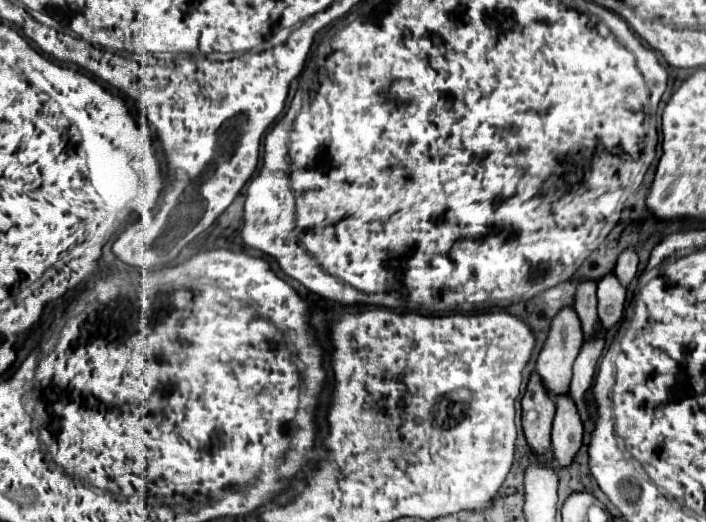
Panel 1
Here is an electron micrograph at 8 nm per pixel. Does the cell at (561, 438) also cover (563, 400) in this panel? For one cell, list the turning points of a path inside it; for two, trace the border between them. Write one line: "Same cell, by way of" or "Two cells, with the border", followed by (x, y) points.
Same cell, by way of (567, 429)

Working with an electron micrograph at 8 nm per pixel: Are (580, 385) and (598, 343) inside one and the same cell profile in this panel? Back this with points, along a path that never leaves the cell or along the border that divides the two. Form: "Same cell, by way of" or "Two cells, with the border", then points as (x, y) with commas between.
Same cell, by way of (583, 364)

